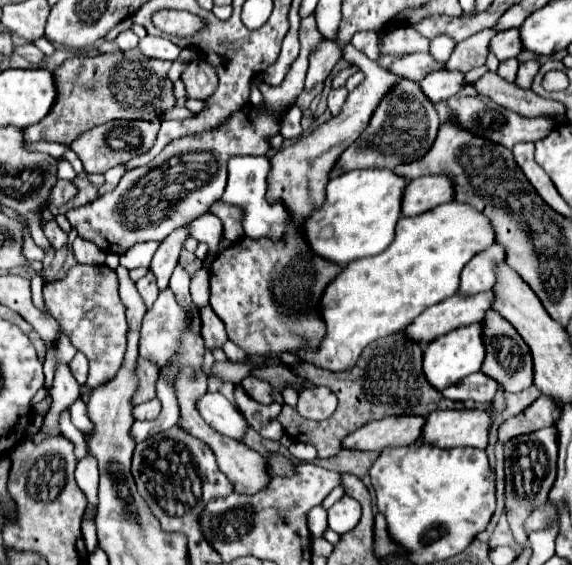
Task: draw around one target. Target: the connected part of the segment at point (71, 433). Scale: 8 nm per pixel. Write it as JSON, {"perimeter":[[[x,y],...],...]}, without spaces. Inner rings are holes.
{"perimeter":[[[66,409],[60,415],[60,431],[63,436],[73,442],[75,456],[80,461],[87,454],[86,440],[84,434],[72,424],[69,412],[69,409]]]}

